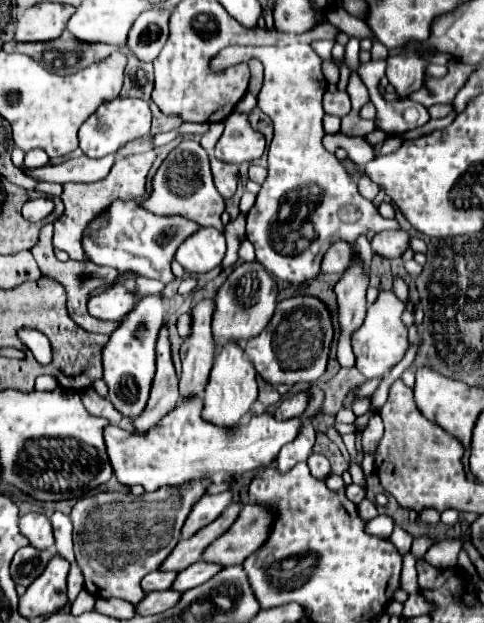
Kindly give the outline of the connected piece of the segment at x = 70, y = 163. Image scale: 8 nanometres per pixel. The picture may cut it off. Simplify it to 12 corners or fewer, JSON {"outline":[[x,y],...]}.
{"outline":[[113,155],[77,157],[23,173],[51,183],[93,183],[103,179]]}

